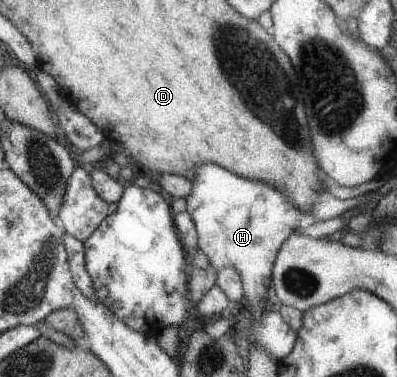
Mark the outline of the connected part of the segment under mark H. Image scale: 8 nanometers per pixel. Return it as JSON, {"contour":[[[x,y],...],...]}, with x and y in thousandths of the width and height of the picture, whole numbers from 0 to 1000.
{"contour":[[[504,435],[494,446],[494,462],[489,462],[481,488],[479,515],[466,525],[466,560],[479,568],[489,605],[494,605],[499,631],[494,655],[519,679],[526,703],[539,716],[574,708],[589,711],[599,721],[612,785],[625,796],[632,849],[645,849],[665,828],[665,820],[690,812],[680,788],[685,700],[710,642],[741,618],[741,605],[766,589],[756,573],[756,557],[741,546],[733,531],[720,531],[715,515],[705,504],[695,504],[690,493],[594,467],[539,435]]]}

